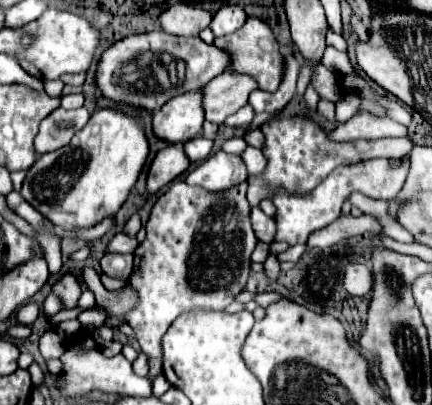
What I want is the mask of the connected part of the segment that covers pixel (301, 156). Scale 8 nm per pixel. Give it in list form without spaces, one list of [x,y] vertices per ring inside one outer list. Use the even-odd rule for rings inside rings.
[[[290,117],[290,119],[270,119],[266,121],[260,131],[264,133],[264,155],[268,159],[266,173],[262,177],[248,177],[247,200],[252,207],[256,207],[262,199],[270,199],[270,185],[286,185],[290,191],[306,193],[314,189],[328,173],[338,165],[348,165],[364,159],[374,157],[406,157],[414,143],[408,137],[400,139],[378,139],[378,141],[354,141],[354,143],[334,143],[328,141],[326,133],[312,121],[304,117]]]

